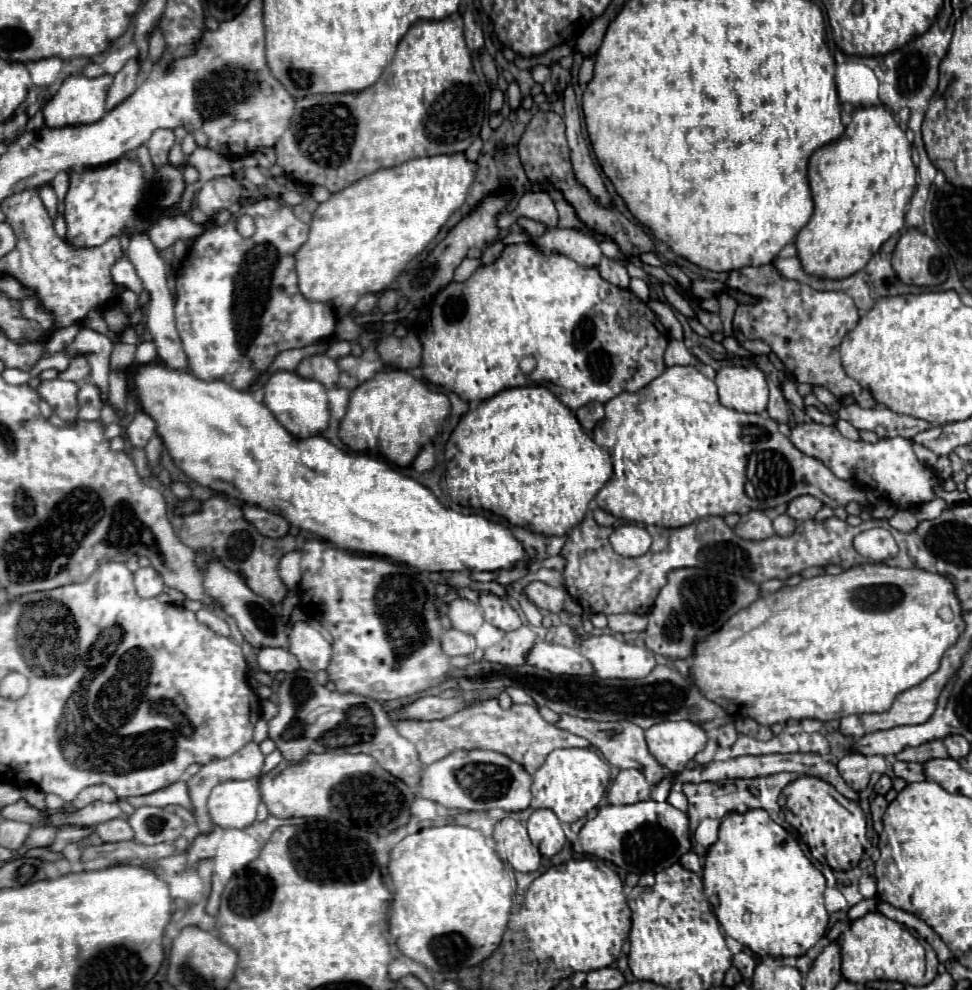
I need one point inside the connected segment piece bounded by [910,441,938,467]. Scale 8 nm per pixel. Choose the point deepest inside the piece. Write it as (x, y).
(923, 453)

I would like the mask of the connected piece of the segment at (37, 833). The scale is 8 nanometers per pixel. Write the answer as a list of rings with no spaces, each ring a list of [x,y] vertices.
[[[36,827],[36,829],[28,835],[26,843],[18,849],[18,853],[20,853],[20,855],[26,855],[30,849],[50,845],[50,841],[54,841],[54,835],[56,835],[56,831],[54,831],[52,827]]]

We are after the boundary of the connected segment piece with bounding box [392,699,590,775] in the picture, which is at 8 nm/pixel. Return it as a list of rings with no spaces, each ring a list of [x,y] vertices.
[[[488,699],[470,705],[462,713],[448,715],[444,719],[434,721],[418,721],[418,719],[398,719],[392,721],[402,737],[406,737],[418,751],[422,763],[434,763],[454,751],[472,751],[472,749],[488,749],[510,757],[512,761],[526,767],[530,775],[534,775],[544,759],[554,749],[564,747],[588,747],[590,743],[578,735],[556,729],[546,723],[534,705],[512,705],[510,709],[502,709],[498,699]]]

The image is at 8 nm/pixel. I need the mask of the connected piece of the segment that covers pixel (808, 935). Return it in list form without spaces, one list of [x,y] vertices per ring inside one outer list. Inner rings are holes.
[[[764,809],[748,813],[730,813],[720,825],[718,841],[708,849],[704,863],[704,881],[714,883],[718,895],[716,917],[728,937],[742,941],[754,955],[770,955],[776,959],[802,957],[812,949],[828,929],[828,911],[824,907],[824,875],[802,853],[798,841],[770,819]]]

